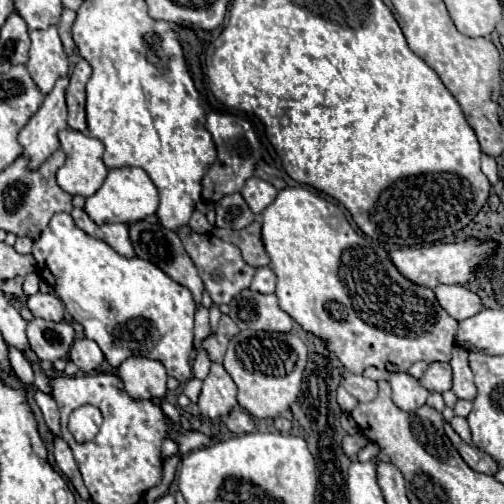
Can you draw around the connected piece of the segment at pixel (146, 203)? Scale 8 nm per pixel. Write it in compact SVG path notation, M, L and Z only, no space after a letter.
M116 168L110 170L102 188L92 194L90 198L86 198L84 204L84 212L98 224L108 224L108 222L136 222L136 220L144 220L146 216L152 216L158 208L158 192L156 186L152 184L152 180L148 178L148 174L140 168Z

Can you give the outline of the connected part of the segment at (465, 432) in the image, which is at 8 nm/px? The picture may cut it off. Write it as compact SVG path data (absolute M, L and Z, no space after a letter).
M454 416L452 418L452 428L454 428L454 432L464 440L464 442L472 442L472 438L470 438L470 428L468 428L468 422L466 422L466 418L460 418L460 416Z

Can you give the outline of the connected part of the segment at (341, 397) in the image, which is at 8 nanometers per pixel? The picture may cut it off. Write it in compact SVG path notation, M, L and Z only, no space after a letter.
M340 386L340 388L338 388L338 404L342 406L342 410L344 410L346 414L350 414L350 412L358 406L358 400L356 400L354 396L350 396L344 386Z

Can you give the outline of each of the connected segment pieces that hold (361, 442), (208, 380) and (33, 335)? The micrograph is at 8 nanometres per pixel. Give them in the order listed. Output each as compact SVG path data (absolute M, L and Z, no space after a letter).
M354 434L354 436L346 436L342 442L342 450L350 456L356 458L356 454L368 444L368 438L364 434Z
M212 362L208 376L202 382L198 408L208 418L226 416L236 406L236 384L222 364Z
M34 318L26 328L32 350L42 360L58 360L64 358L74 342L74 330L66 322L46 322L42 318Z

